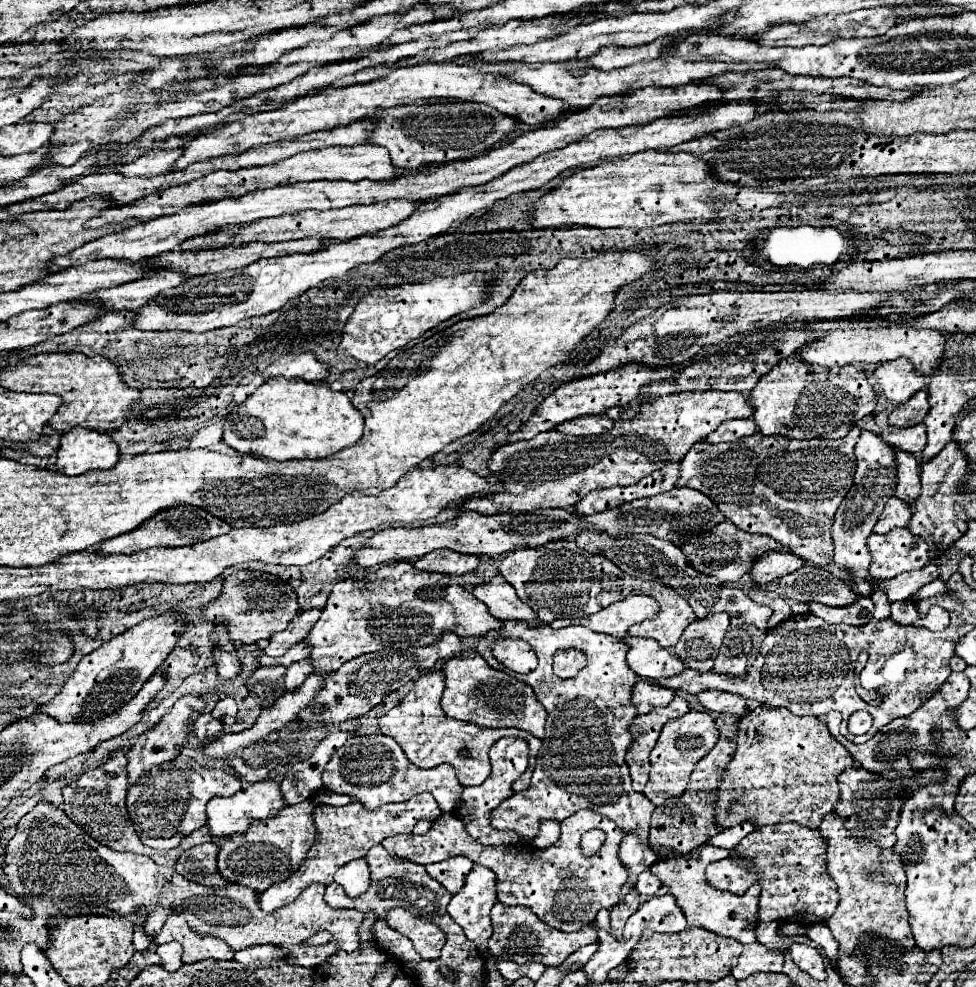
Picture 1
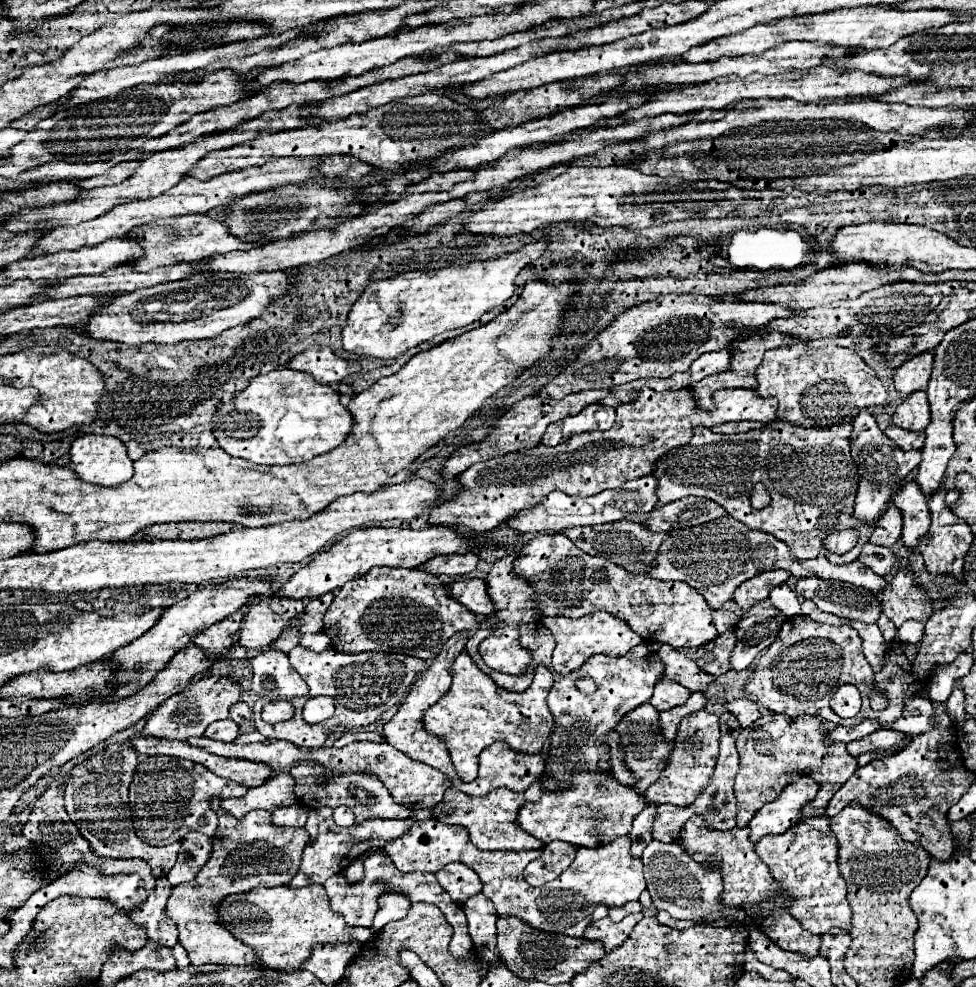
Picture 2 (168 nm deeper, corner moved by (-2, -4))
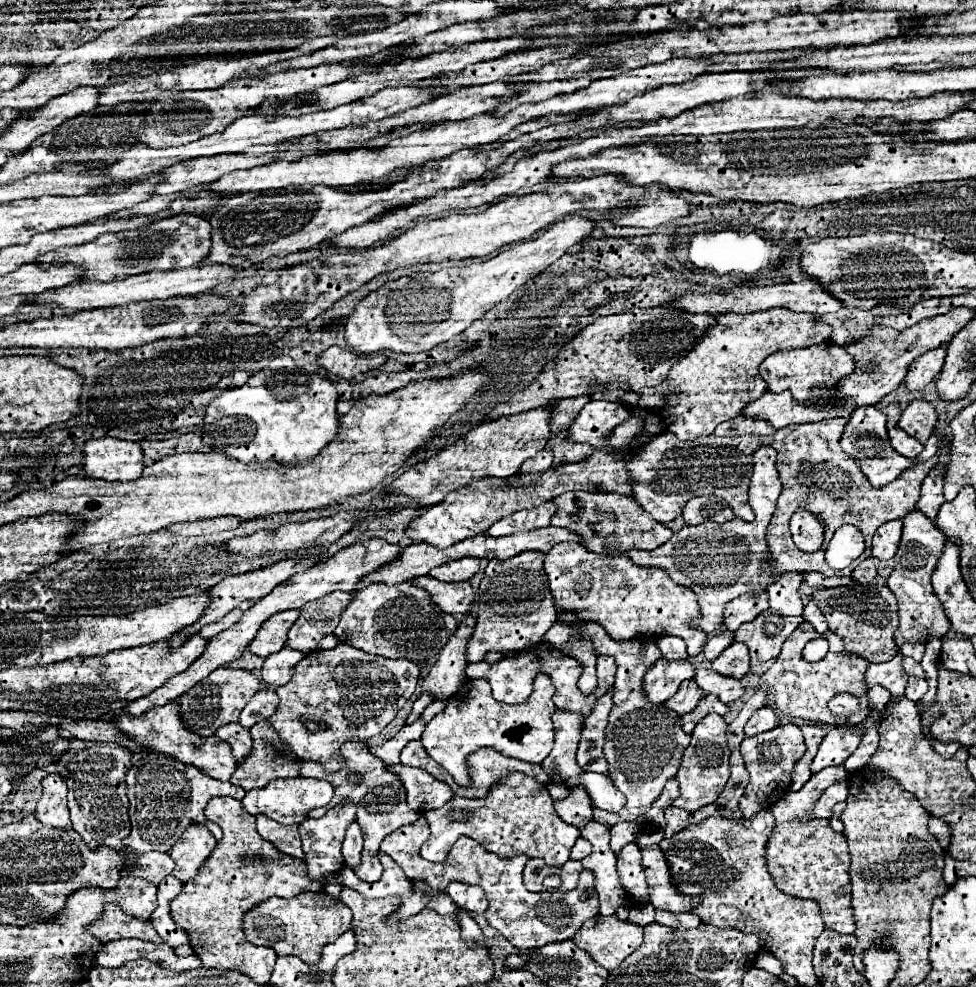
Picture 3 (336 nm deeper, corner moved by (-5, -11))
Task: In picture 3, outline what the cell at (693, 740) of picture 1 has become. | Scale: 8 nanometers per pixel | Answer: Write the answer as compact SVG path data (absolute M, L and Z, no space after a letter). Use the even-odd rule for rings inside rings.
M709 713L703 717L695 731L691 733L691 743L683 753L681 767L677 773L677 781L681 787L681 795L673 801L675 807L685 809L685 811L697 811L709 803L713 803L719 793L723 791L727 779L729 779L729 747L727 747L727 737L725 737L727 723L721 715Z

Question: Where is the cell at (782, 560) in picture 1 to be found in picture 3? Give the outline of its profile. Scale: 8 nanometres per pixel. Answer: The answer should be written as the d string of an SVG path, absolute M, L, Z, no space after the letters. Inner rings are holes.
M767 593L759 595L741 595L733 599L725 611L723 611L723 625L727 631L737 631L743 623L753 621L761 611L765 611L767 605Z

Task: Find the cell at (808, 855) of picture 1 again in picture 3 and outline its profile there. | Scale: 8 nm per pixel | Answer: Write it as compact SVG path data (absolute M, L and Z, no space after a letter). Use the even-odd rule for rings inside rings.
M825 767L815 773L801 791L787 793L785 799L779 799L770 806L777 821L777 827L767 843L767 867L779 891L789 893L801 899L815 899L821 907L821 917L827 929L837 933L855 933L853 909L851 909L851 883L849 883L849 865L851 857L847 851L847 839L843 833L831 829L827 819L811 817L811 811L817 799L833 783L845 781L845 767Z

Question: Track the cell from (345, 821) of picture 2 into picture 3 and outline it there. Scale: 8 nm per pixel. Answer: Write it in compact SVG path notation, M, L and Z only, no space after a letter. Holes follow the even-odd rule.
M353 823L347 829L345 841L343 841L343 857L345 857L345 863L349 863L349 867L357 865L357 861L361 859L361 849L363 849L363 833L357 827L357 823Z

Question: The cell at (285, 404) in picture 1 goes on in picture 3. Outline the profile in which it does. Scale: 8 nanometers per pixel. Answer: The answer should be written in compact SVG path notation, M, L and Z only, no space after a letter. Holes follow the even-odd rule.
M303 367L289 369L261 369L253 373L241 387L229 387L225 393L215 397L207 409L201 427L201 439L211 449L219 449L243 463L259 461L279 461L279 463L299 463L303 459L313 459L327 443L337 435L339 415L337 415L337 389L329 377L319 373L309 373Z

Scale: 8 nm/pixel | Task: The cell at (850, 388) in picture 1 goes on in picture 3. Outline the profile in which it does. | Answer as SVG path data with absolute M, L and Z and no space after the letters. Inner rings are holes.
M821 343L807 349L791 349L791 351L777 351L769 355L761 365L761 377L767 381L769 391L781 393L789 389L799 403L829 403L829 399L837 391L837 381L853 371L855 363L853 357L839 345Z

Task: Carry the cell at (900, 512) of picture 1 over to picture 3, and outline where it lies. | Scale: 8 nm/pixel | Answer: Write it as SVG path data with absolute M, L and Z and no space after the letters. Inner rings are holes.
M901 519L881 525L873 535L873 557L875 559L893 559L901 539Z

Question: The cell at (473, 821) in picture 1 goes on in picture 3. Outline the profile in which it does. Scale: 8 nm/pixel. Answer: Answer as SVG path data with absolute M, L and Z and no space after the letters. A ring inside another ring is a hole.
M513 772L497 782L489 790L485 798L465 799L465 797L453 795L453 799L449 799L449 803L445 803L439 809L427 811L425 817L427 817L429 825L431 825L431 835L421 845L419 853L421 853L423 859L435 861L435 863L445 861L447 853L453 847L453 843L461 835L467 835L467 837L475 839L485 851L495 853L499 857L507 859L507 857L515 857L515 855L527 855L527 857L539 857L551 867L561 867L561 865L565 865L569 861L569 851L575 845L575 841L579 839L579 829L577 827L569 827L569 823L561 821L559 815L553 811L553 800L546 787L533 777L520 772Z

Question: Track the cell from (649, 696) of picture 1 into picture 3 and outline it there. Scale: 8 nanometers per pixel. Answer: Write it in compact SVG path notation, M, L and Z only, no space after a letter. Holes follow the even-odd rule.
M687 679L681 683L679 691L665 701L665 707L677 711L679 715L685 715L687 711L693 711L697 707L697 703L703 699L703 691L701 687L697 687L697 683L693 679Z

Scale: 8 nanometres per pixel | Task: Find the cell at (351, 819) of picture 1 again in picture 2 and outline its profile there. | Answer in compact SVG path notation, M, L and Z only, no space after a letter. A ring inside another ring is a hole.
M332 808L310 810L308 822L304 826L308 830L308 834L310 834L310 842L308 842L308 848L304 848L300 870L292 878L290 886L302 888L302 886L308 886L308 884L314 884L314 882L324 884L324 880L328 880L330 876L336 876L336 874L344 872L348 868L348 864L352 864L354 860L358 860L362 854L366 854L370 850L384 848L390 840L394 840L394 838L404 836L406 832L410 832L410 828L414 824L418 824L420 820L430 820L430 818L434 818L434 814L430 812L430 808L424 808L424 810L414 810L414 816L410 816L406 820L370 818L370 820L364 820L362 824L352 824L350 828L342 828L342 826L338 826L334 822Z

